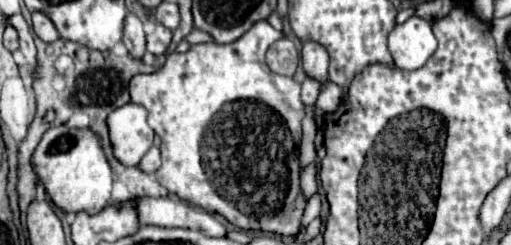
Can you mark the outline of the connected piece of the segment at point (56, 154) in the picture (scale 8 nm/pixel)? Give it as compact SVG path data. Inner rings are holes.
M54 126L48 128L32 154L32 166L50 200L64 212L100 212L112 194L112 168L100 148L96 134L88 128Z

